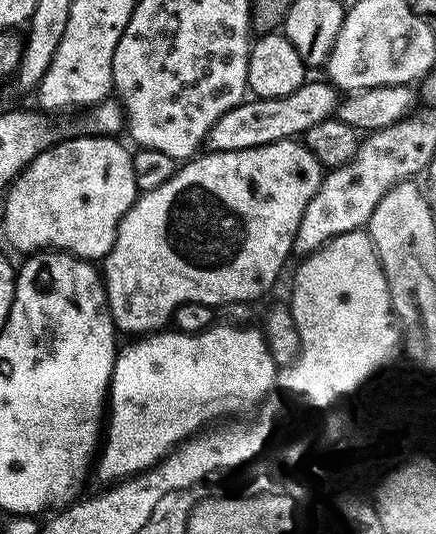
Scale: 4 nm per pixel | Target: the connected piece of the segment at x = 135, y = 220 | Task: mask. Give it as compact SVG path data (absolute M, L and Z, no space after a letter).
M285 139L284 141L276 141L272 145L260 145L256 149L240 149L239 151L233 151L232 153L220 153L219 151L206 151L199 154L197 157L183 162L181 166L175 170L172 177L168 177L168 181L164 181L164 185L160 185L160 189L152 189L151 191L144 191L139 194L136 202L128 209L128 213L124 213L124 217L120 221L118 226L118 232L116 233L116 241L112 245L112 249L106 254L105 259L100 263L100 274L106 284L106 305L110 308L110 315L114 319L114 326L119 332L122 331L126 337L141 337L149 335L153 332L163 330L173 320L176 309L180 309L180 305L185 303L203 303L209 307L218 309L221 308L221 303L246 303L249 299L258 299L274 282L278 279L278 274L282 271L282 266L286 263L286 258L291 258L294 249L294 238L296 237L296 229L300 229L300 217L304 217L304 209L308 209L308 201L312 201L312 197L316 193L316 189L322 184L322 177L324 174L324 168L322 163L318 160L314 154L312 154L306 147L305 142L298 139Z

